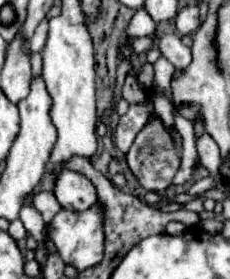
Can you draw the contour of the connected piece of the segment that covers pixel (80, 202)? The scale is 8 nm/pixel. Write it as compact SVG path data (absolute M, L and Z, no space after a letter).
M64 169L56 177L54 195L58 203L70 211L86 211L96 203L96 189L92 181L70 169Z

